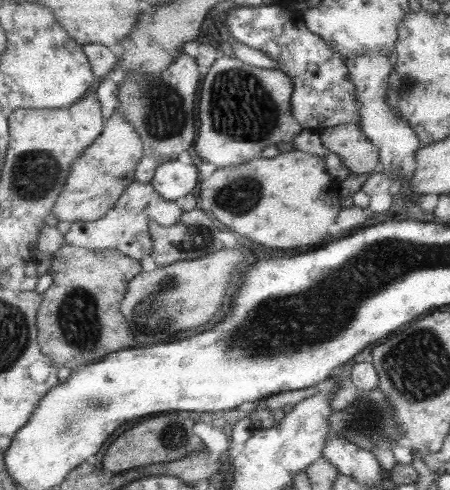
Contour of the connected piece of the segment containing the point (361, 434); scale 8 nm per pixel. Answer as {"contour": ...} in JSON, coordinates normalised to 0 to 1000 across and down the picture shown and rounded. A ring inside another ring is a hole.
{"contour":[[[847,792],[804,800],[798,816],[789,824],[780,820],[776,833],[742,835],[740,845],[731,849],[731,882],[767,892],[793,910],[829,922],[833,922],[829,918],[833,910],[856,920],[873,898],[887,906],[900,904],[891,865],[882,861],[882,837],[873,833],[873,824],[864,820],[864,808]]]}

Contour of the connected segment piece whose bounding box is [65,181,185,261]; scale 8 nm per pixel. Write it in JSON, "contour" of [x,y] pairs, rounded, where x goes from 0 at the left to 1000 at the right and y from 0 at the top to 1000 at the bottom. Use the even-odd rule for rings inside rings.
{"contour":[[[296,369],[269,398],[251,429],[211,453],[176,451],[160,455],[158,471],[144,478],[149,500],[209,512],[258,508],[302,531],[338,524],[342,492],[333,473],[338,451],[362,463],[384,463],[411,433],[389,410],[367,408],[340,373]]]}

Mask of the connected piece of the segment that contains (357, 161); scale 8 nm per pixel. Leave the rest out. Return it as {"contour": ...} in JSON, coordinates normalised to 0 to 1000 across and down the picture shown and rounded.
{"contour":[[[798,251],[722,261],[711,278],[729,310],[747,312],[778,353],[804,357],[844,345],[844,302],[827,292]]]}

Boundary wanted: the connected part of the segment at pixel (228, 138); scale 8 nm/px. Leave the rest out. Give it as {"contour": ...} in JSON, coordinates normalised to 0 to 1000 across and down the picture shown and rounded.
{"contour":[[[496,104],[469,137],[464,151],[451,157],[444,176],[440,208],[447,204],[442,208],[447,261],[440,261],[433,294],[438,316],[476,333],[482,343],[524,341],[580,320],[593,298],[607,298],[620,290],[651,290],[651,282],[678,263],[651,235],[649,200],[656,178],[649,157],[624,141],[571,139]]]}

